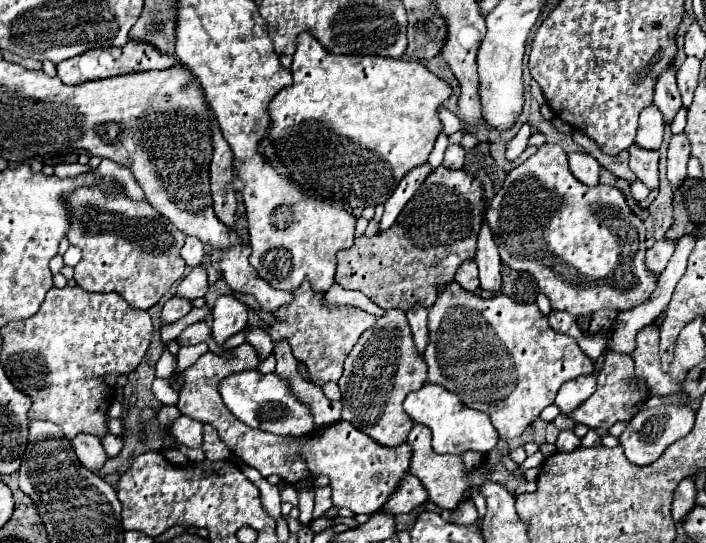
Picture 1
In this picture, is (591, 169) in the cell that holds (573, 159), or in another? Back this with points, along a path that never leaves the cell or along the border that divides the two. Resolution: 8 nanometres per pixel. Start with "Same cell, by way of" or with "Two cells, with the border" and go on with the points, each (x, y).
Same cell, by way of (593, 165)

